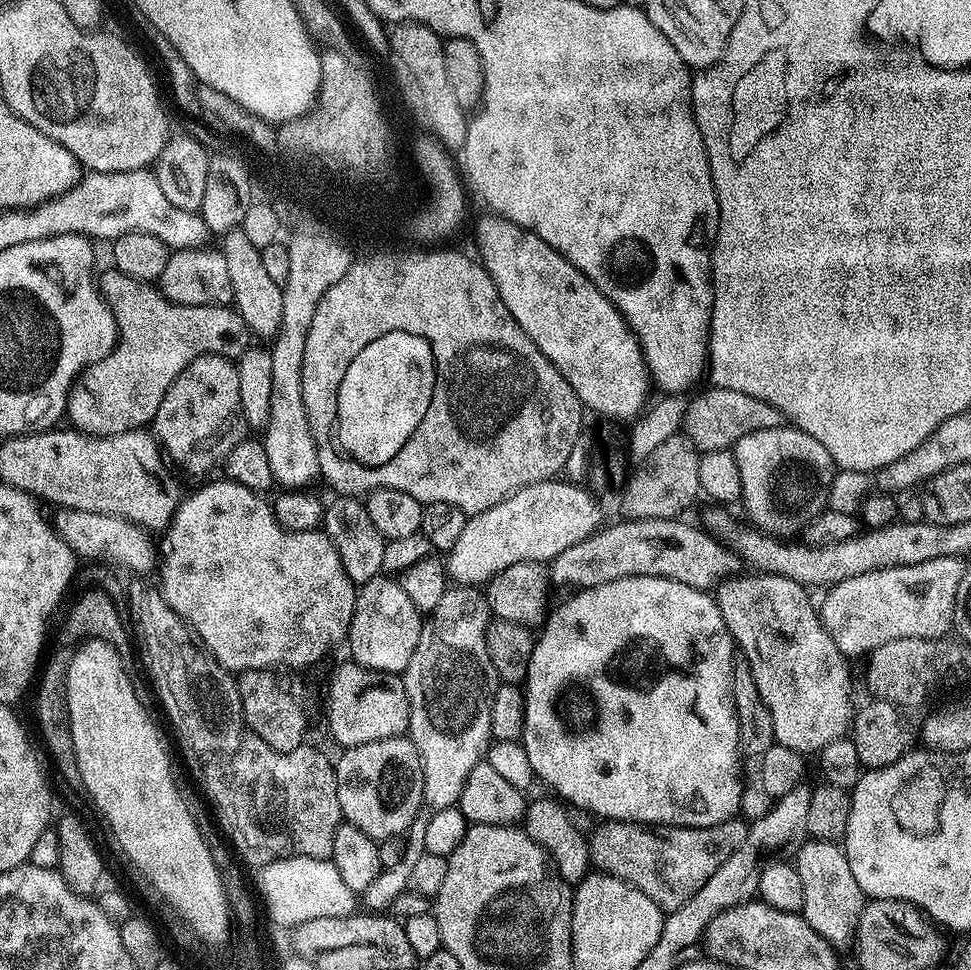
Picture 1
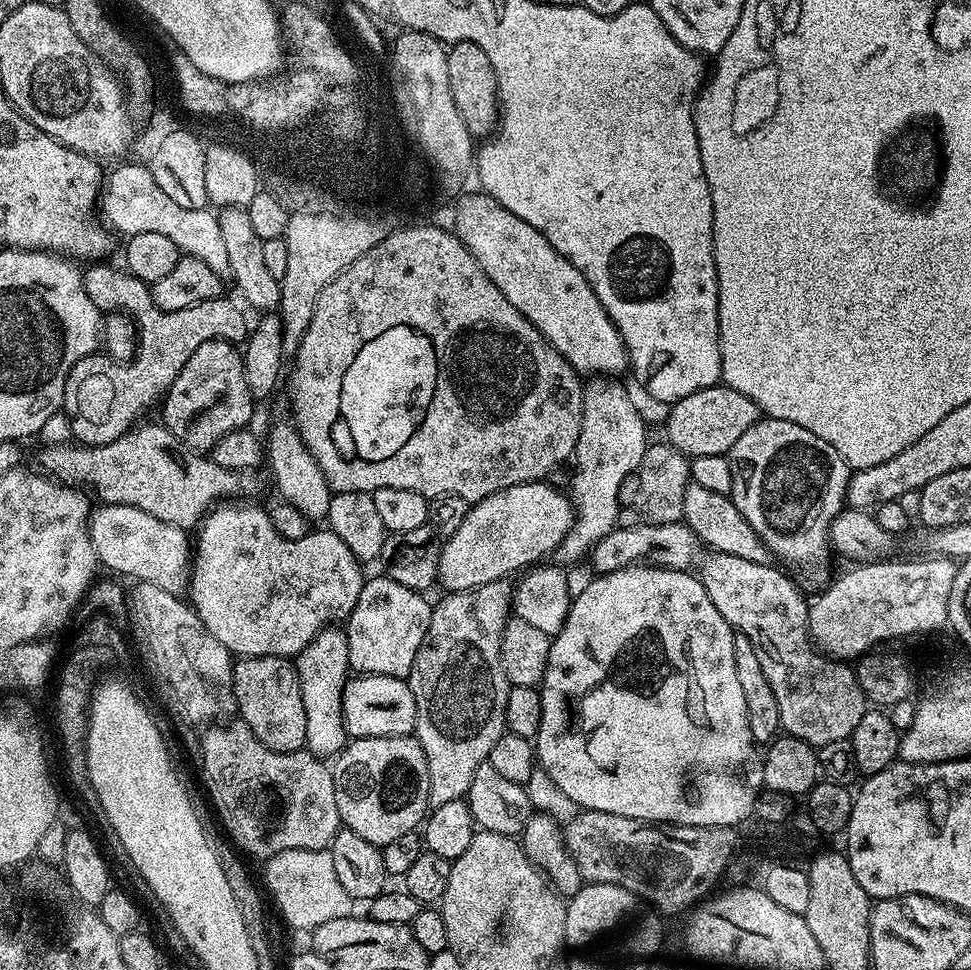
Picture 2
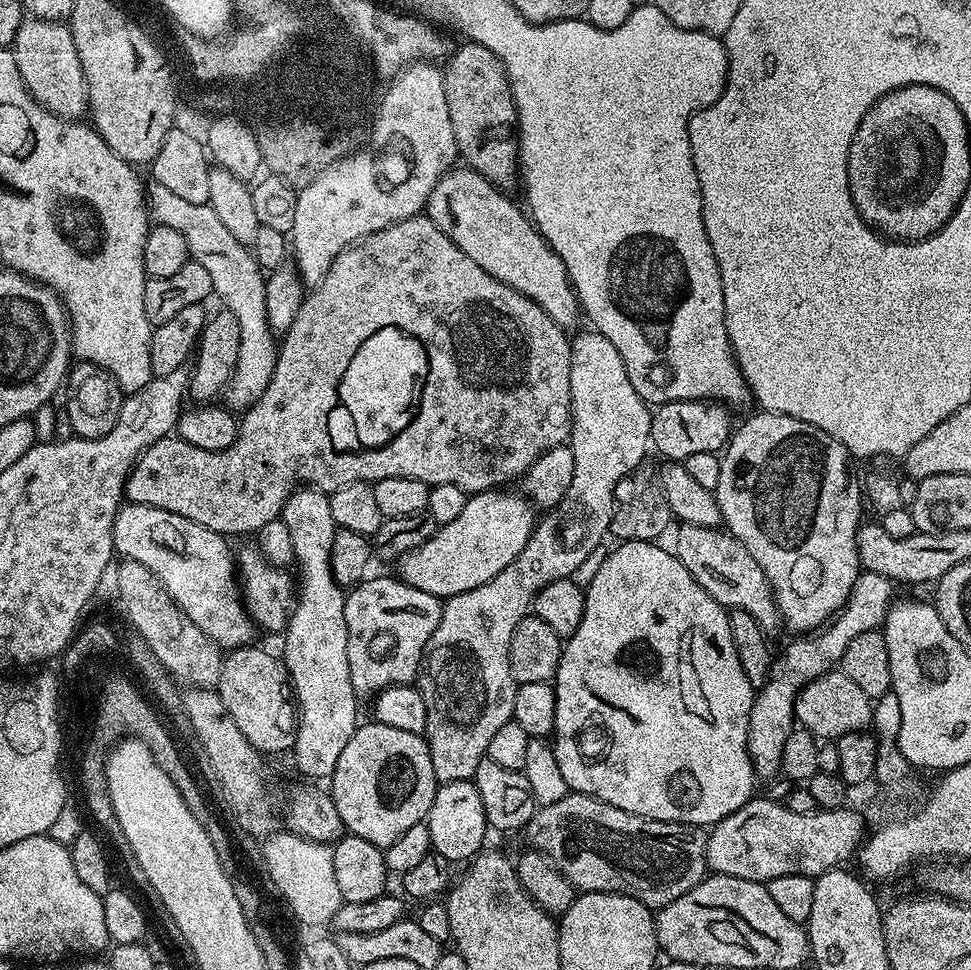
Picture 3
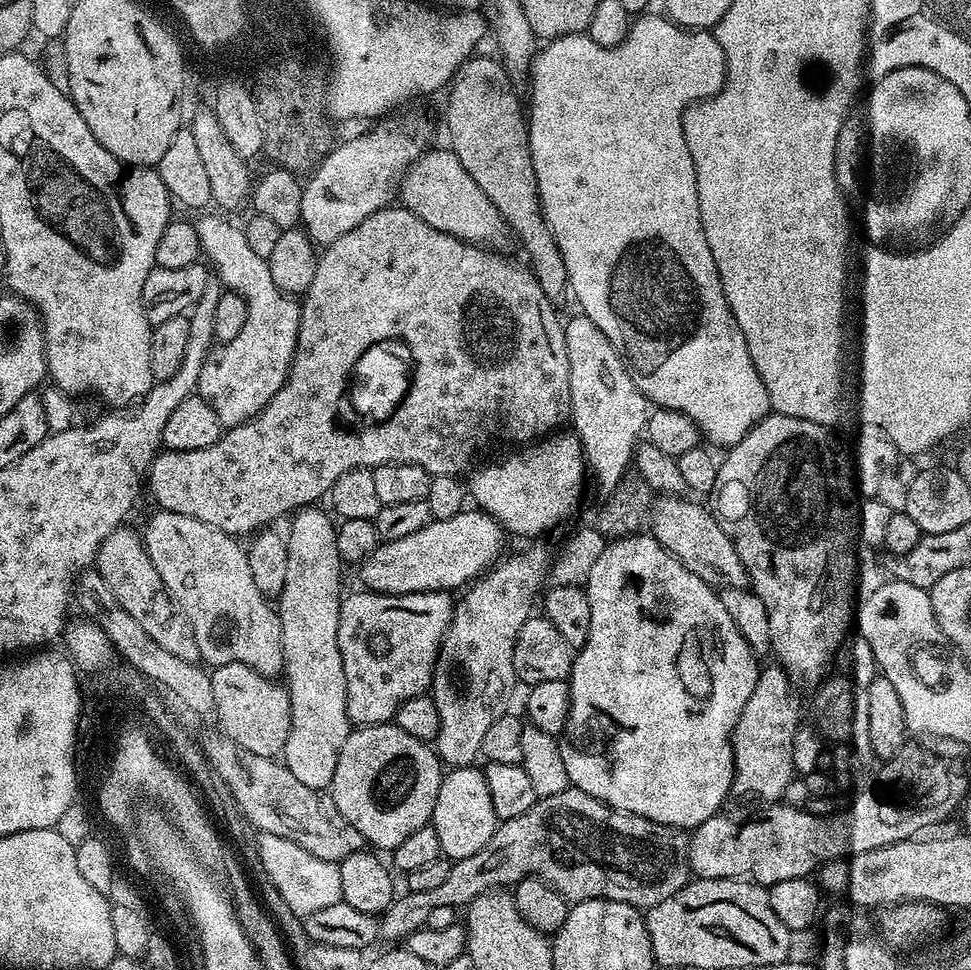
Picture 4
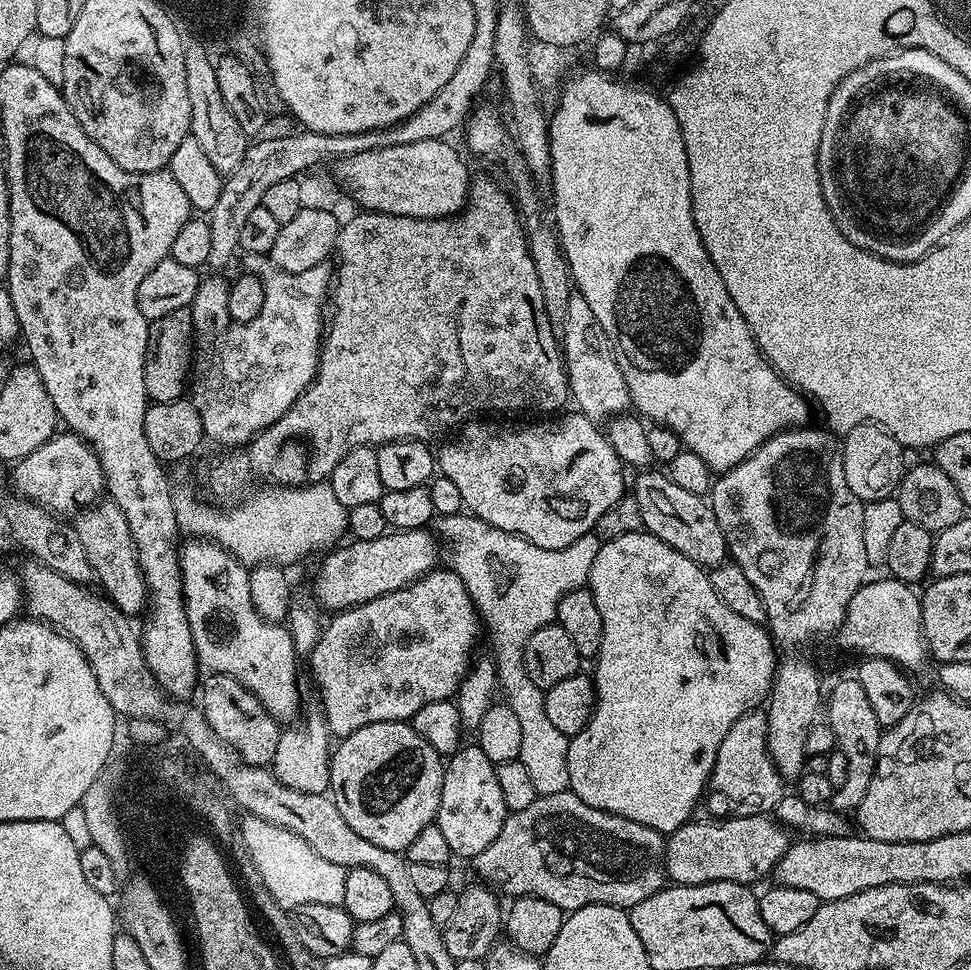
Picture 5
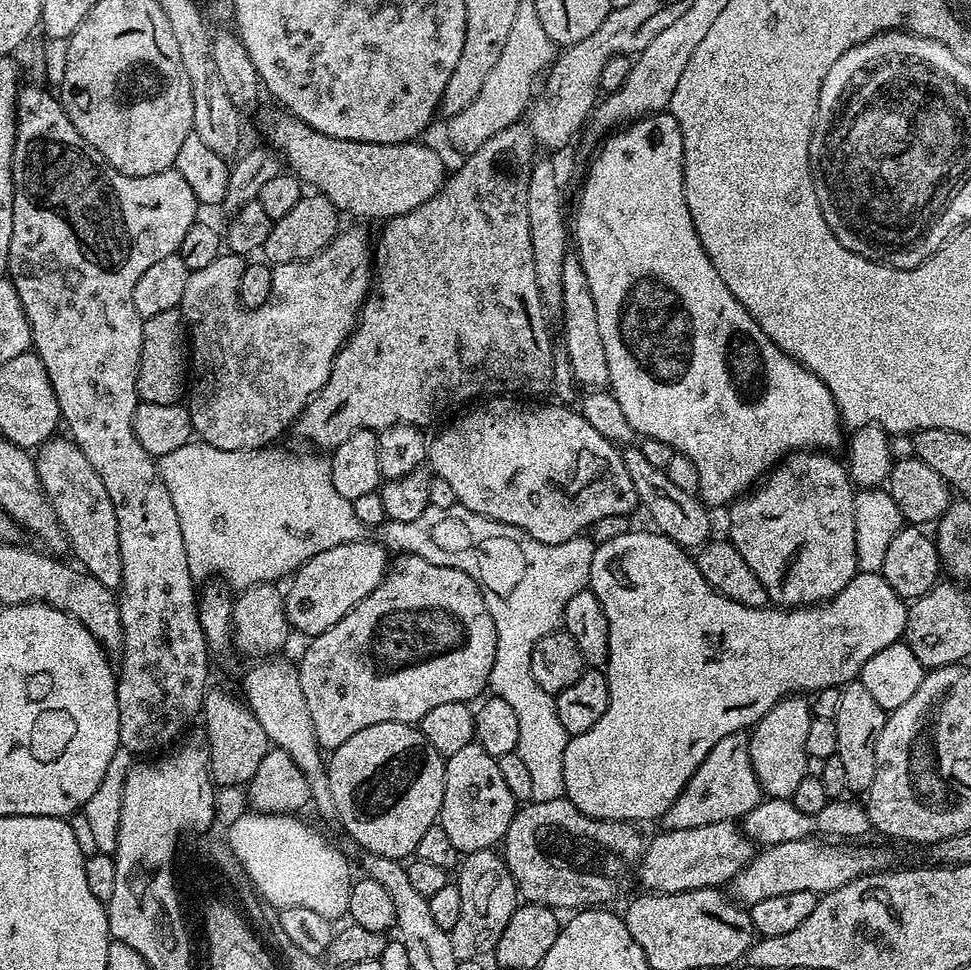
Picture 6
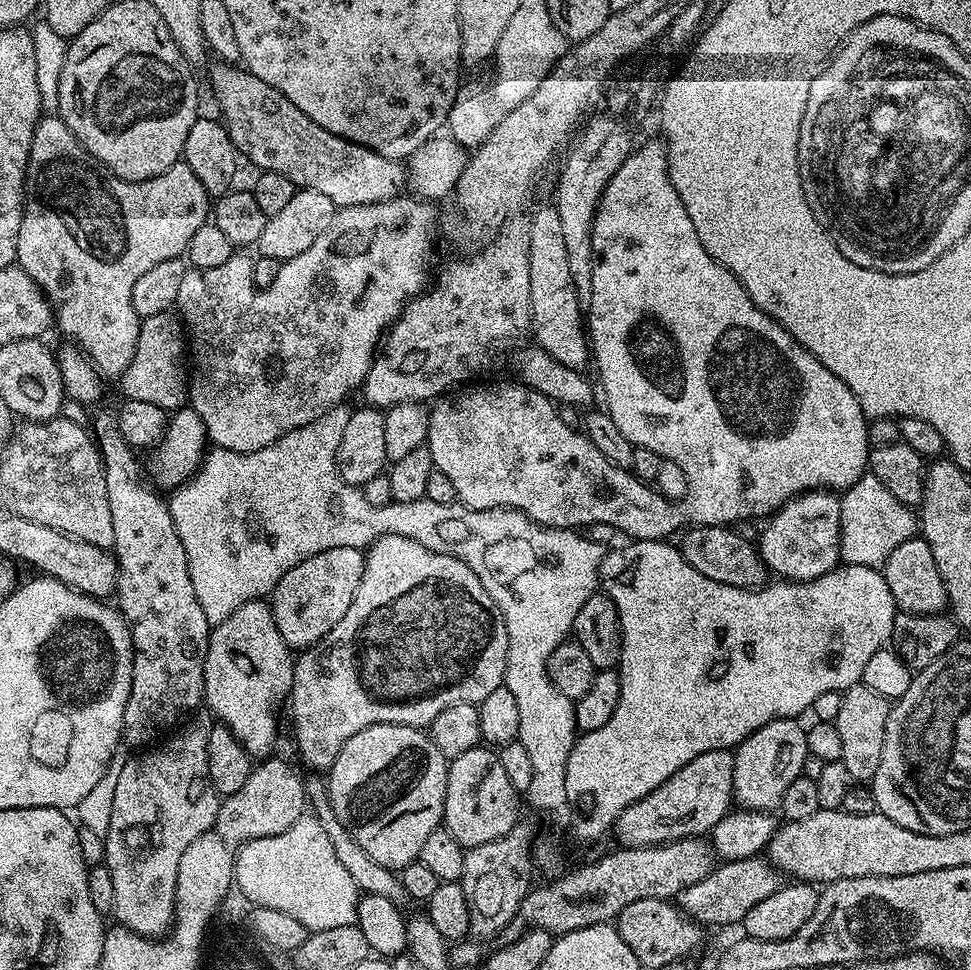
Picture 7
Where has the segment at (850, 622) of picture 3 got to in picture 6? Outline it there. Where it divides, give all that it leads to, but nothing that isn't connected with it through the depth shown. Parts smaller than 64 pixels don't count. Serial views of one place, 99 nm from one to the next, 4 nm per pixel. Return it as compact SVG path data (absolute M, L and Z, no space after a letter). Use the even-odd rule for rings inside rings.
M747 731L726 734L722 742L706 754L706 758L694 770L676 801L662 817L667 830L690 830L694 826L706 826L714 822L739 821L762 800L762 789L750 762L749 733Z

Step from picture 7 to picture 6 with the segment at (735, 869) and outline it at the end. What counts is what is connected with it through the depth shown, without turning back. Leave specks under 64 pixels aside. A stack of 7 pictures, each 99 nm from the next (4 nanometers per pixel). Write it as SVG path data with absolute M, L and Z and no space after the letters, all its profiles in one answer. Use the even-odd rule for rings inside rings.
M809 838L761 847L751 862L730 881L731 895L741 905L751 906L766 898L794 894L798 890L823 894L838 890L838 886L846 886L846 882L854 882L859 876L867 876L873 870L885 867L884 856L876 848L847 848L849 845L844 842L815 842L815 839Z

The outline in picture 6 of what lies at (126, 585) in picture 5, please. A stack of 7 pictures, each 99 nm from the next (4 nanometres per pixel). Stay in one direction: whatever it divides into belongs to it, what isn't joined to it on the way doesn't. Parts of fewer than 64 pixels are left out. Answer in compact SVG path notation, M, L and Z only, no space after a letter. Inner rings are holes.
M70 438L48 440L35 449L34 459L36 473L44 488L44 494L52 504L54 514L68 536L71 555L76 555L81 560L79 563L91 576L98 578L102 586L113 590L119 589L122 584L122 550L118 544L118 522L114 514L114 506L110 502L110 494L106 494L106 486L102 486L102 478L98 478L94 466L86 462L86 454L82 454L80 447Z

